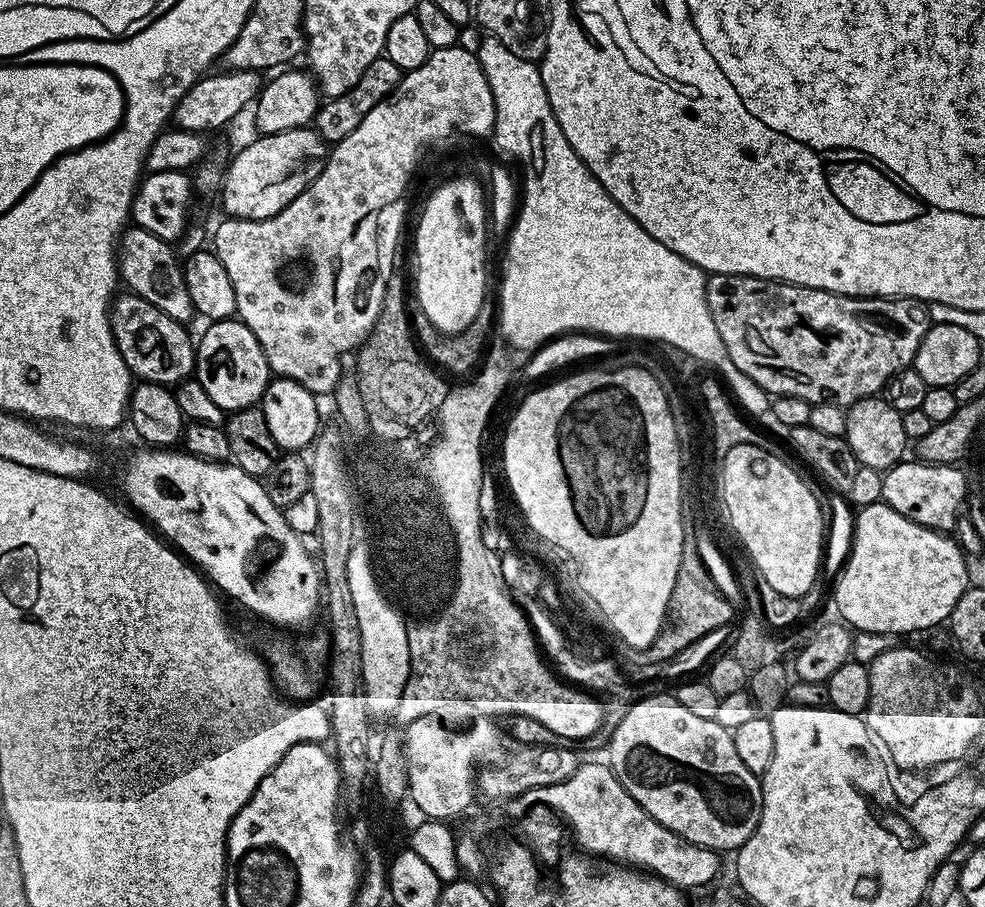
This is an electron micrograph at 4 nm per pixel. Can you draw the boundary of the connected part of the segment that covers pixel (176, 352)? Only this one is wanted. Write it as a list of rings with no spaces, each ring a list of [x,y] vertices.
[[[125,291],[125,296],[117,295],[110,308],[110,323],[112,326],[112,336],[116,339],[116,349],[120,351],[120,359],[123,367],[128,367],[140,382],[149,384],[163,384],[165,386],[178,386],[183,380],[189,379],[193,375],[196,366],[196,350],[194,340],[188,337],[188,332],[181,321],[170,318],[162,314],[150,302],[146,302],[135,292]]]

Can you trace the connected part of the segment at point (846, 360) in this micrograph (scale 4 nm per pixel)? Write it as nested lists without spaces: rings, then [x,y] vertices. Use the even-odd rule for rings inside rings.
[[[712,274],[706,280],[706,302],[710,306],[710,314],[714,318],[714,326],[722,338],[728,351],[730,362],[742,370],[763,392],[773,397],[793,396],[802,398],[808,404],[833,403],[847,406],[867,396],[877,395],[884,383],[902,369],[915,361],[916,351],[922,342],[924,333],[928,331],[930,317],[919,303],[908,298],[877,298],[875,296],[840,296],[836,292],[827,292],[817,288],[804,288],[801,284],[785,284],[779,280],[759,280],[756,276],[722,276]]]

